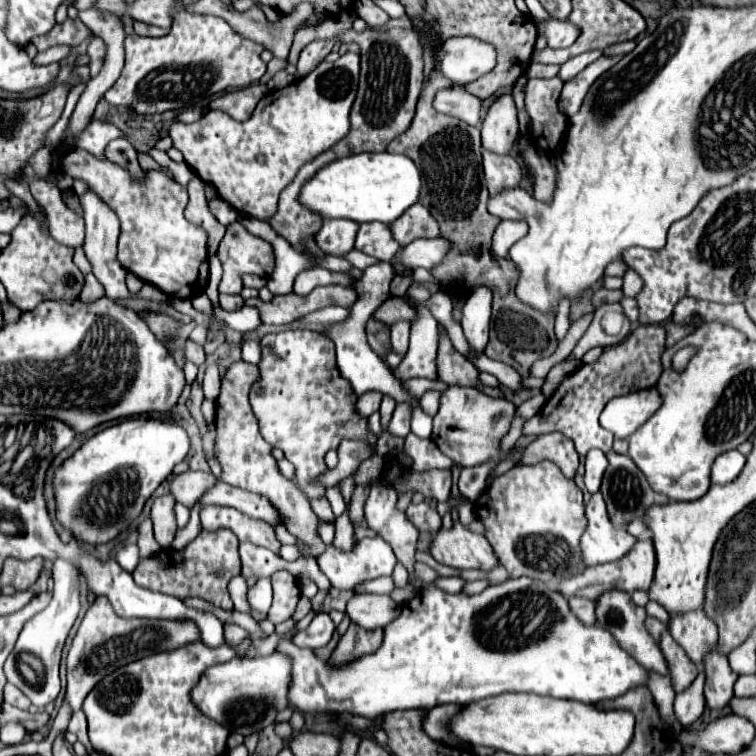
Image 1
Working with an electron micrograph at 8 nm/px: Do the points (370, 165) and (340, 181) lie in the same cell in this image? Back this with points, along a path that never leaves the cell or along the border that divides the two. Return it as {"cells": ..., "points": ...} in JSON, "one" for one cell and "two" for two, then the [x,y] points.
{"cells":"one","points":[[355,179]]}

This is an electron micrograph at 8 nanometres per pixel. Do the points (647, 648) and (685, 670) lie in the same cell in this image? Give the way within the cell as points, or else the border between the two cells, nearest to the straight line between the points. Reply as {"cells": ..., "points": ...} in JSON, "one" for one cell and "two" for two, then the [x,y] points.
{"cells":"two","points":[[647,617],[646,628],[664,653],[664,658],[670,669],[669,677]]}

